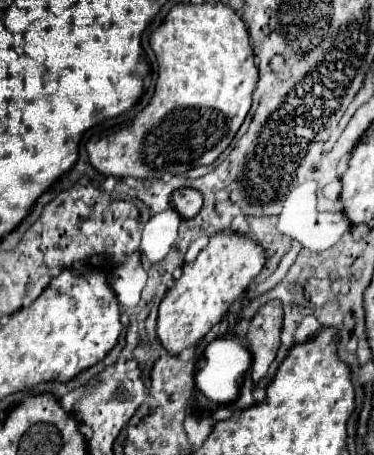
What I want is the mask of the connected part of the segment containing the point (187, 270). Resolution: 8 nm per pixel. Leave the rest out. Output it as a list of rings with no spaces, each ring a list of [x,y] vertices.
[[[229,230],[209,238],[209,244],[199,252],[199,256],[193,262],[183,264],[181,278],[161,300],[157,318],[157,340],[161,346],[169,354],[179,356],[185,348],[199,344],[203,336],[223,318],[229,306],[243,296],[249,282],[263,266],[265,252],[251,238],[229,234]]]

